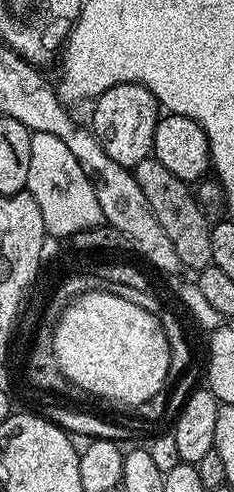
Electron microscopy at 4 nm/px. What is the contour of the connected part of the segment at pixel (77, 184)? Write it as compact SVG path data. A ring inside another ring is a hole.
M33 133L32 162L28 166L26 191L36 206L40 206L40 218L44 218L47 237L71 238L80 231L97 228L103 223L100 202L96 202L92 182L88 182L80 162L72 158L72 150L68 150L56 134Z

